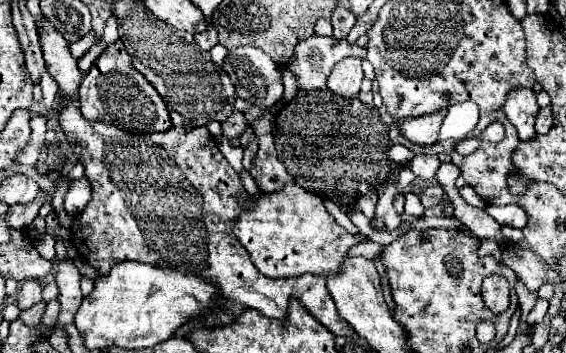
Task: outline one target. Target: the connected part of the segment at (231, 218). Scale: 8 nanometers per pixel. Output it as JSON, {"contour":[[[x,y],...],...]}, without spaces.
{"contour":[[[47,19],[41,21],[39,37],[45,67],[67,95],[59,123],[67,139],[75,143],[75,155],[83,161],[85,177],[93,189],[87,207],[75,215],[71,227],[73,245],[89,265],[105,275],[113,263],[133,259],[161,269],[197,275],[217,285],[223,297],[253,307],[273,319],[283,319],[289,297],[297,297],[333,335],[353,335],[349,323],[339,317],[323,277],[301,275],[289,281],[273,281],[261,275],[251,263],[249,253],[233,235],[233,223],[237,223],[237,215],[245,207],[253,205],[253,197],[245,191],[239,175],[227,163],[207,127],[193,127],[189,131],[171,127],[163,133],[141,135],[115,125],[87,121],[75,101],[81,71],[77,59],[69,53],[67,41]]]}

